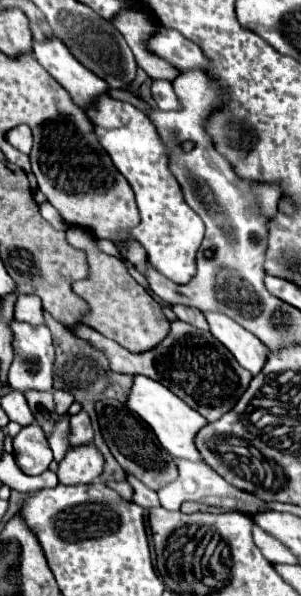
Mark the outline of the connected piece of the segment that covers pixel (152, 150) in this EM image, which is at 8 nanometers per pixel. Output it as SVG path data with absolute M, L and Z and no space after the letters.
M107 94L97 98L97 102L85 112L87 118L91 118L97 140L135 192L141 224L129 230L129 236L145 248L151 264L161 274L177 284L187 284L197 272L195 254L203 240L203 222L183 200L181 186L169 170L165 146L151 126L151 120L133 104L113 100Z

